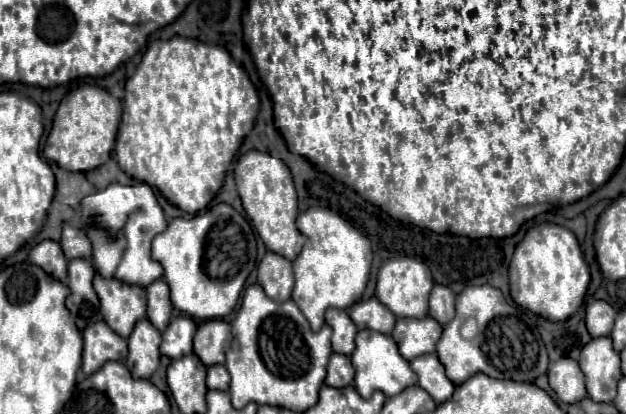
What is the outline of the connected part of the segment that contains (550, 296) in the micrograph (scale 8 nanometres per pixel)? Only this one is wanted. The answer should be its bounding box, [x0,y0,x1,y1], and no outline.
[508,223,590,321]

